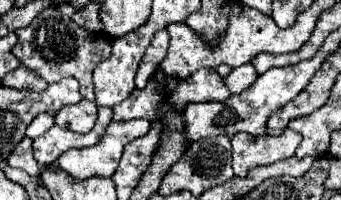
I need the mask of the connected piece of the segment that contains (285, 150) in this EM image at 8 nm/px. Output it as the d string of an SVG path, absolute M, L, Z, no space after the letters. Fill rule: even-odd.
M287 128L281 136L245 136L245 132L231 138L233 144L233 172L245 178L251 168L269 166L291 158L301 144L301 134Z

